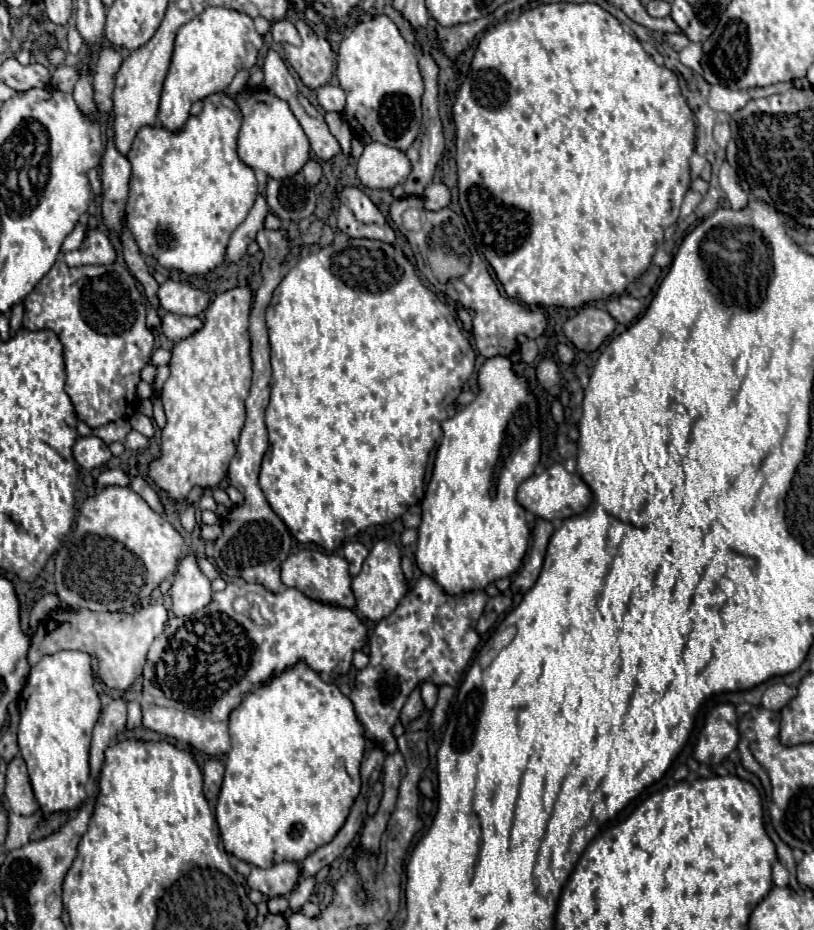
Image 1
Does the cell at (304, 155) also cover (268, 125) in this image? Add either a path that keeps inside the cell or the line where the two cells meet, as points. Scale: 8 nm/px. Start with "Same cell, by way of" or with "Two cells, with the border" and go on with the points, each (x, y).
Same cell, by way of (299, 138), (279, 125)

